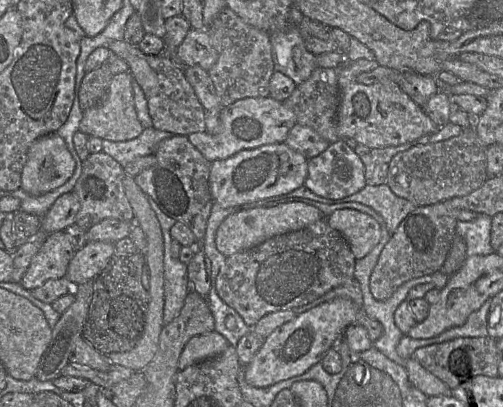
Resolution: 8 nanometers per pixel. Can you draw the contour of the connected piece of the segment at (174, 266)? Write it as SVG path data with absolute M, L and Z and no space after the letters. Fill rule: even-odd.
M150 200L150 204L159 220L164 239L163 322L166 325L178 316L184 306L185 298L190 291L190 282L187 277L187 265L179 258L174 258L171 253L170 230L176 220L166 215L152 200Z

